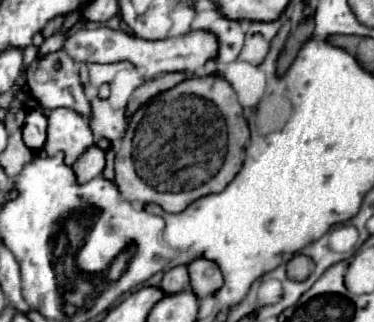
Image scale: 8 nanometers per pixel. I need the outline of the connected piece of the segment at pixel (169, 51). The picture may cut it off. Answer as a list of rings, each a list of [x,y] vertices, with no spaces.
[[[96,28],[96,30],[80,30],[74,36],[66,38],[64,50],[78,62],[120,62],[128,60],[138,68],[146,70],[146,76],[154,76],[158,72],[196,72],[208,60],[218,56],[218,38],[208,30],[190,30],[184,36],[146,42],[136,40],[126,32],[114,32],[110,28]]]

